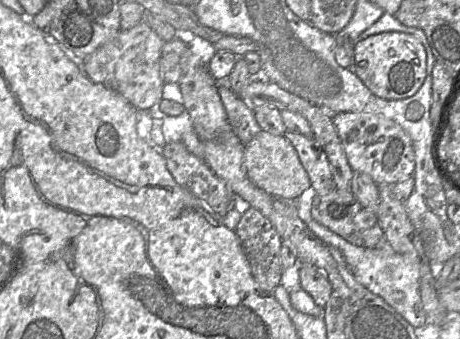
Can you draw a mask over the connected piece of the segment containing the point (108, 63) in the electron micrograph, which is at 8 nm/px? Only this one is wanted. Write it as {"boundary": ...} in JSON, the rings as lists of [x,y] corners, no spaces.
{"boundary":[[[142,21],[129,30],[118,33],[103,46],[83,59],[86,76],[95,83],[110,88],[138,110],[149,109],[162,100],[164,80],[160,70],[160,58],[165,42]]]}

